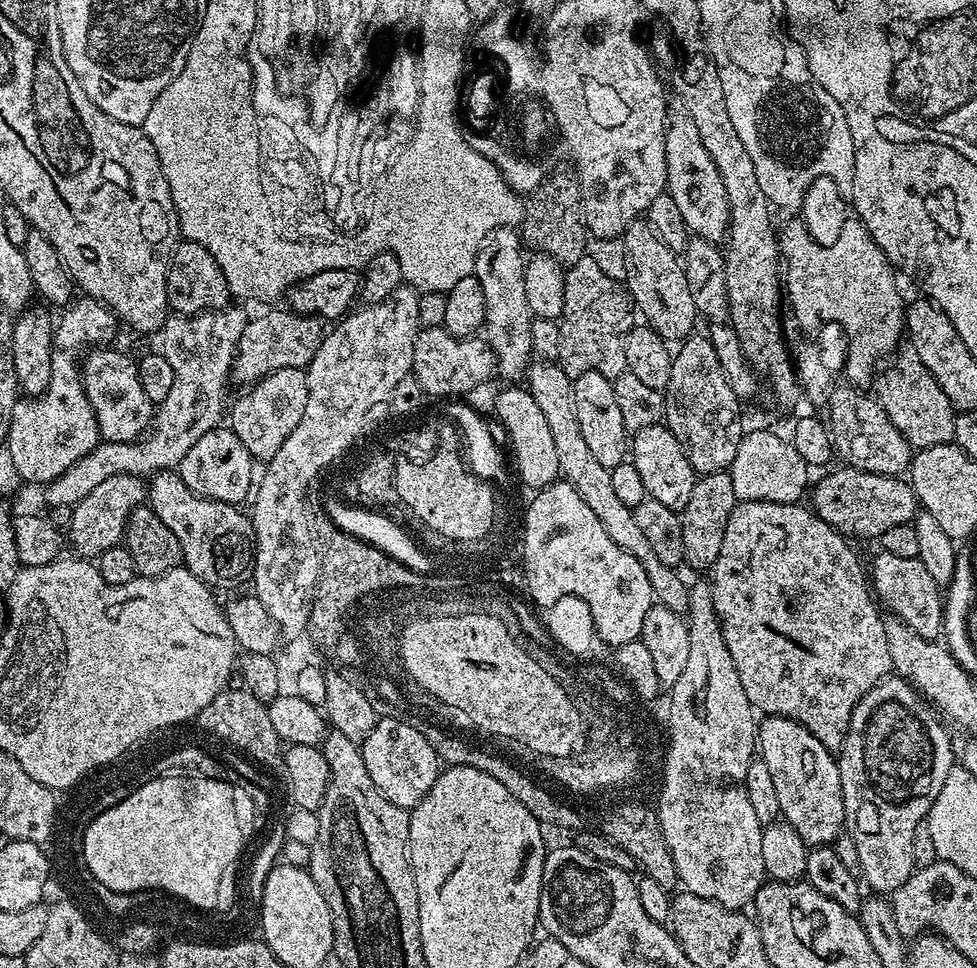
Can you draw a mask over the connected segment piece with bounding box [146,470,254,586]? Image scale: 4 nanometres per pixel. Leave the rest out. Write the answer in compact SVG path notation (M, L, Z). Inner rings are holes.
M161 470L151 480L146 488L146 504L178 538L183 567L189 568L209 586L232 584L243 576L245 579L254 563L254 537L249 513L235 504L194 494L194 490L182 482L179 471Z

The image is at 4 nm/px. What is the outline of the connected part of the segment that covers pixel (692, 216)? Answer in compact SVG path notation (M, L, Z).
M672 110L668 114L666 174L666 195L674 198L682 213L682 222L686 222L689 231L703 240L723 241L728 235L726 186L722 186L722 174L718 174L718 166L714 166L714 158L710 158L706 146L702 146L702 138L698 135L698 126L694 126L694 118L690 118L683 110Z

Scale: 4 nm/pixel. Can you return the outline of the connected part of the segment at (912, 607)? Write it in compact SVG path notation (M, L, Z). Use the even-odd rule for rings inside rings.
M877 551L876 580L874 576L874 592L879 603L891 615L897 616L914 634L922 634L922 638L939 641L944 631L944 596L941 585L934 582L930 570L922 566L918 558L902 558L899 554Z

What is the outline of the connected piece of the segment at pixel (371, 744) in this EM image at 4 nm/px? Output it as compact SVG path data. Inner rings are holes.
M377 719L374 730L370 730L363 740L360 753L366 762L366 770L370 770L370 778L374 778L374 786L399 808L415 808L442 771L442 761L430 742L406 721Z

